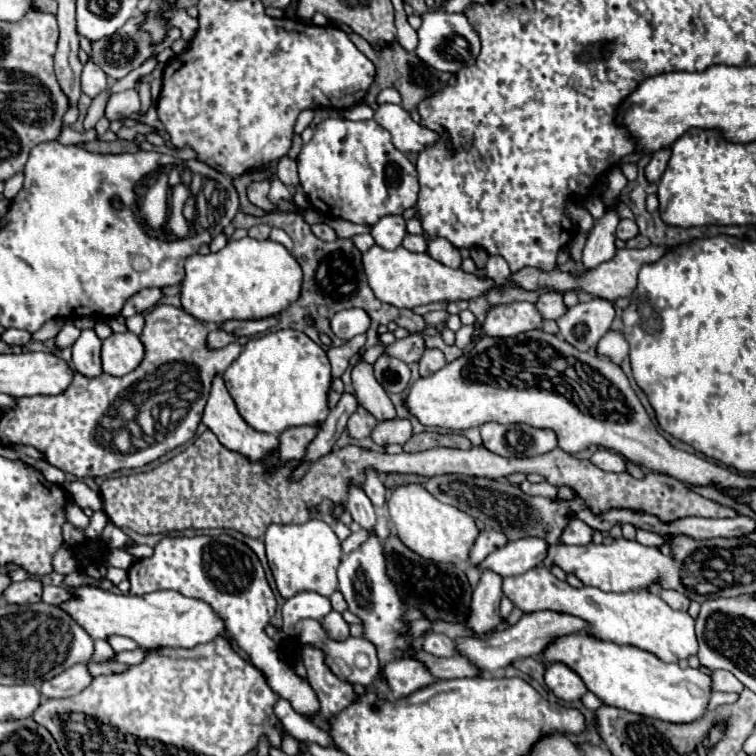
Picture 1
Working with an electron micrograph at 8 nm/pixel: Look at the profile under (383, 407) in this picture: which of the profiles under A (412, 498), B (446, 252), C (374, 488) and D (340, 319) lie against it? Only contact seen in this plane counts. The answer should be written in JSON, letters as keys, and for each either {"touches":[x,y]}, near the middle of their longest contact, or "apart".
{"A":"apart","B":"apart","C":"apart","D":"apart"}

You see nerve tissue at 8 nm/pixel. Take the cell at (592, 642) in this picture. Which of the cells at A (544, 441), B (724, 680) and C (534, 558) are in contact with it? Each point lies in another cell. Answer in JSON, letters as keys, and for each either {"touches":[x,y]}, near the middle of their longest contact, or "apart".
{"A":"apart","B":{"touches":[710,683]},"C":"apart"}

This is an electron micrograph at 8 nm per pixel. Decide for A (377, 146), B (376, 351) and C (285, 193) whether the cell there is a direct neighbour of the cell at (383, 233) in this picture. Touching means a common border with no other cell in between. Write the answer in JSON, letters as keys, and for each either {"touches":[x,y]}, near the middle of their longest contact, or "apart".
{"A":{"touches":[385,216]},"B":"apart","C":"apart"}

